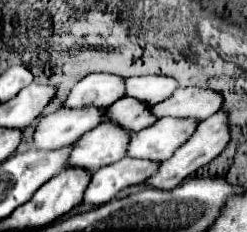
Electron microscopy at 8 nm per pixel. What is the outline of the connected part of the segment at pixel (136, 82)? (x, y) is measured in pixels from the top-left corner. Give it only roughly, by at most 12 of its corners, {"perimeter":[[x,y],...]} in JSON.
{"perimeter":[[169,76],[127,78],[127,96],[163,102],[179,88]]}

